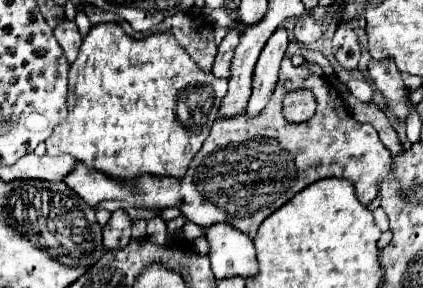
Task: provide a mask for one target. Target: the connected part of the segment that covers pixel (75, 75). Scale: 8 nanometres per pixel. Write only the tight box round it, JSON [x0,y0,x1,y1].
[45,22,227,180]

